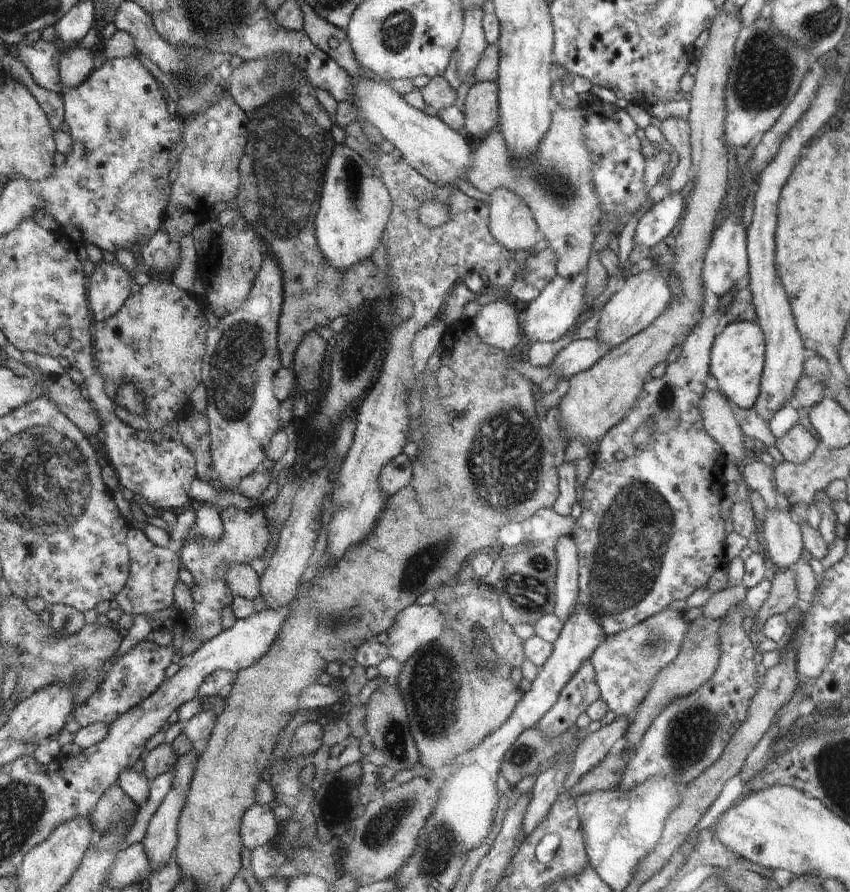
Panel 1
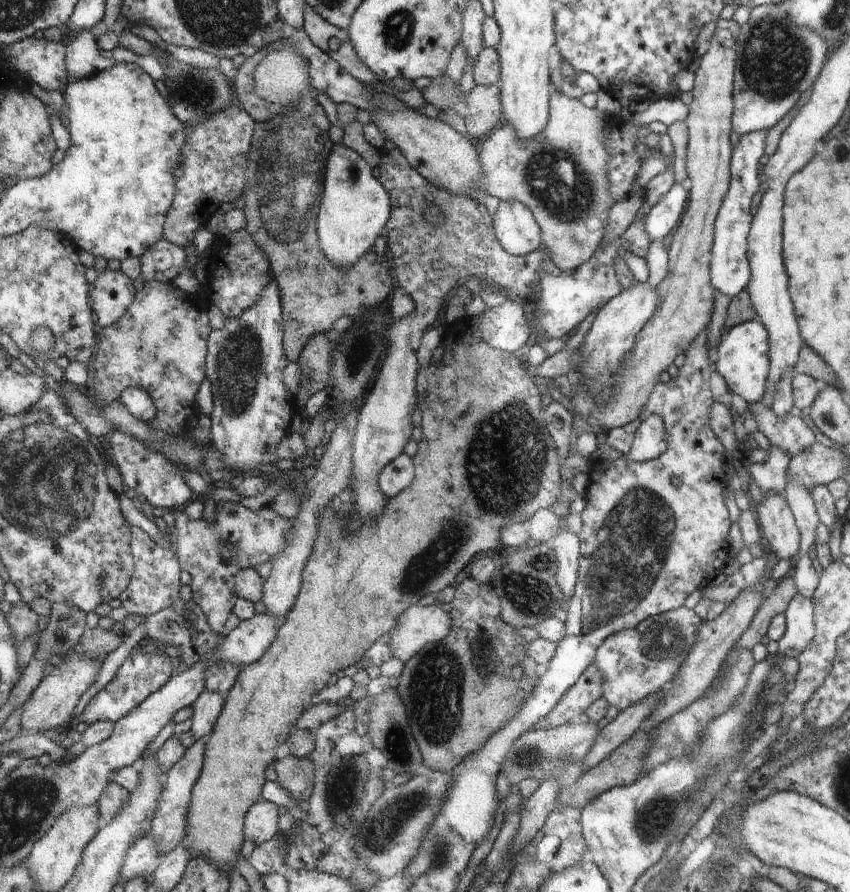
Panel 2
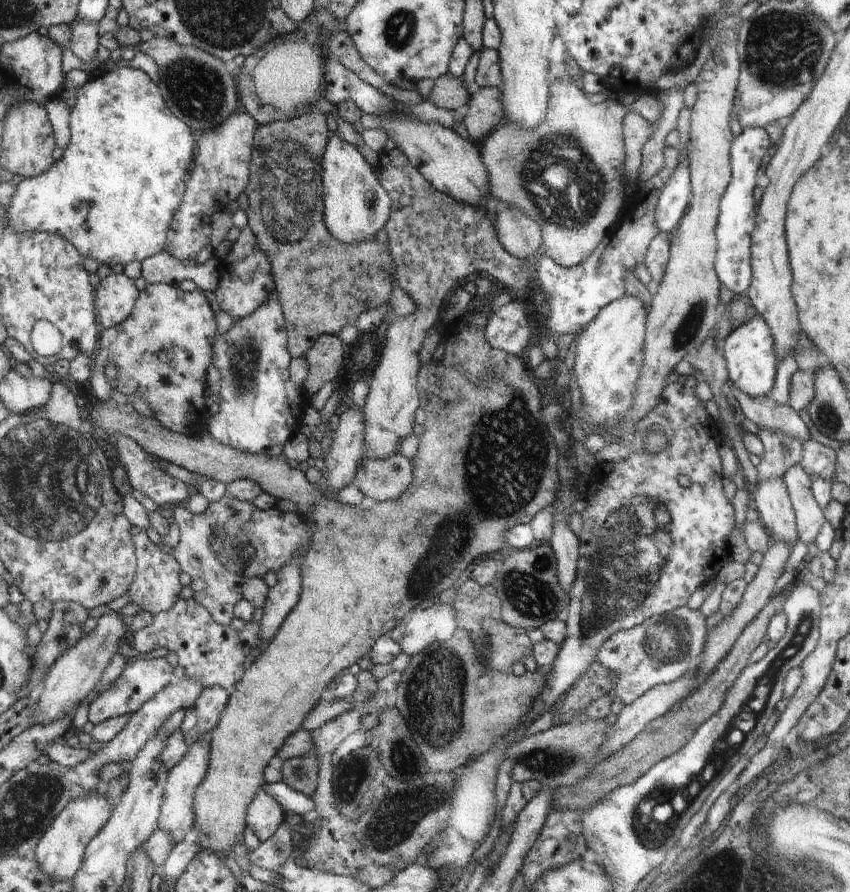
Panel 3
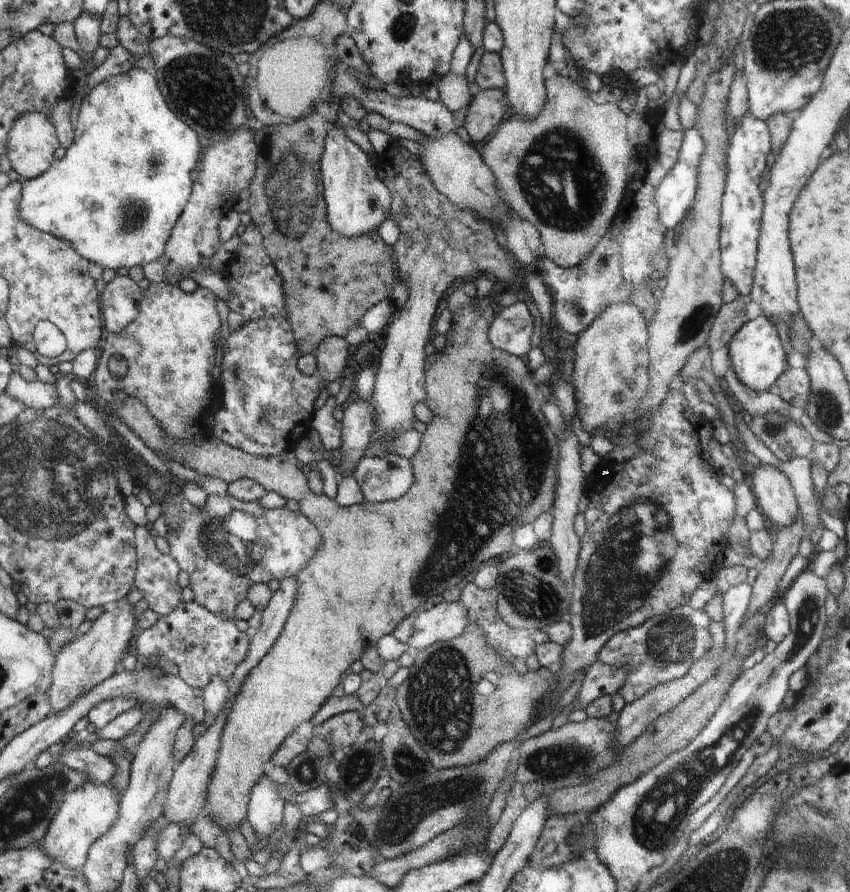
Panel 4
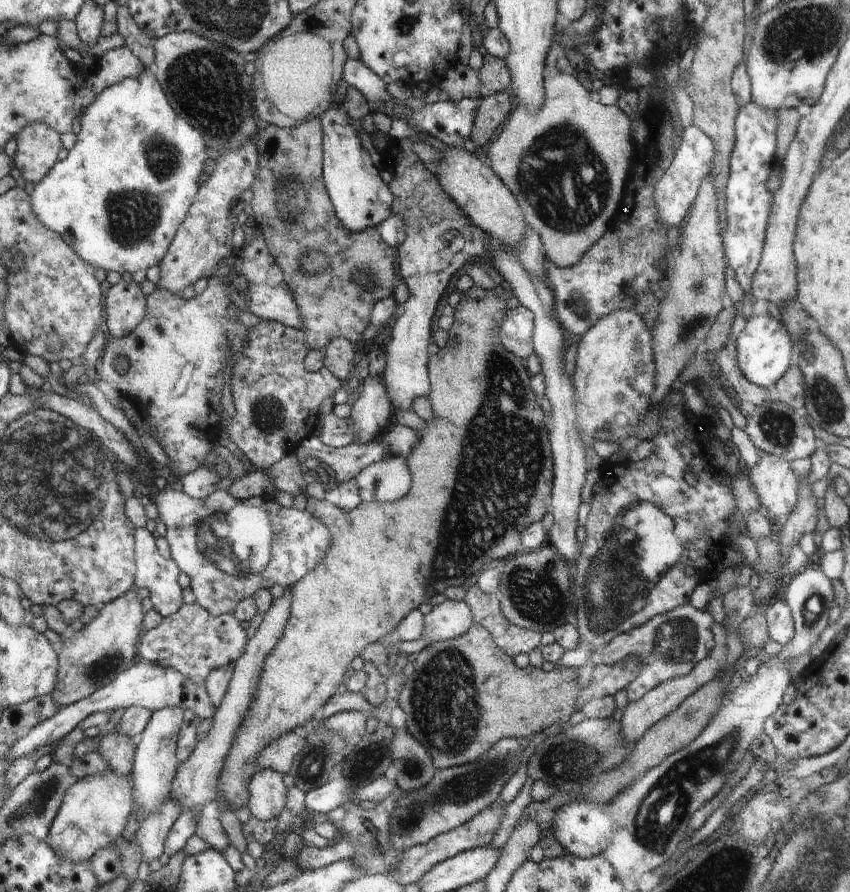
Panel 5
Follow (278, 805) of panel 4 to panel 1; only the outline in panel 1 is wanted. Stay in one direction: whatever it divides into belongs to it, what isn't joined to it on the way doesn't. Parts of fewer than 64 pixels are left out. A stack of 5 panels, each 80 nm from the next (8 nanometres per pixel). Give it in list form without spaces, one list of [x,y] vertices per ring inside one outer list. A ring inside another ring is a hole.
[[[255,803],[242,820],[244,846],[254,850],[270,843],[280,832],[280,823],[274,817],[274,805]]]

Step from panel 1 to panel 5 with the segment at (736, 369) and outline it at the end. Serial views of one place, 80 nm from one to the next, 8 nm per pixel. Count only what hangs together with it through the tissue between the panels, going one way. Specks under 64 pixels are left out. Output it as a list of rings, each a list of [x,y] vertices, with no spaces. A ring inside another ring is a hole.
[[[770,313],[754,315],[746,321],[745,328],[736,338],[738,351],[737,365],[743,375],[755,385],[768,389],[774,382],[778,382],[790,368],[790,356],[792,356],[792,340],[782,320],[774,318]]]

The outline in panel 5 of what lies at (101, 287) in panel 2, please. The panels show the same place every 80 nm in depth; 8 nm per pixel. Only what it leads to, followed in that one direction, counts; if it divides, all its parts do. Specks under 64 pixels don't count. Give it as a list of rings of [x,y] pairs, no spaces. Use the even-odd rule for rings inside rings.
[[[122,280],[110,288],[106,298],[106,326],[110,336],[123,339],[144,320],[146,300],[136,281]]]

